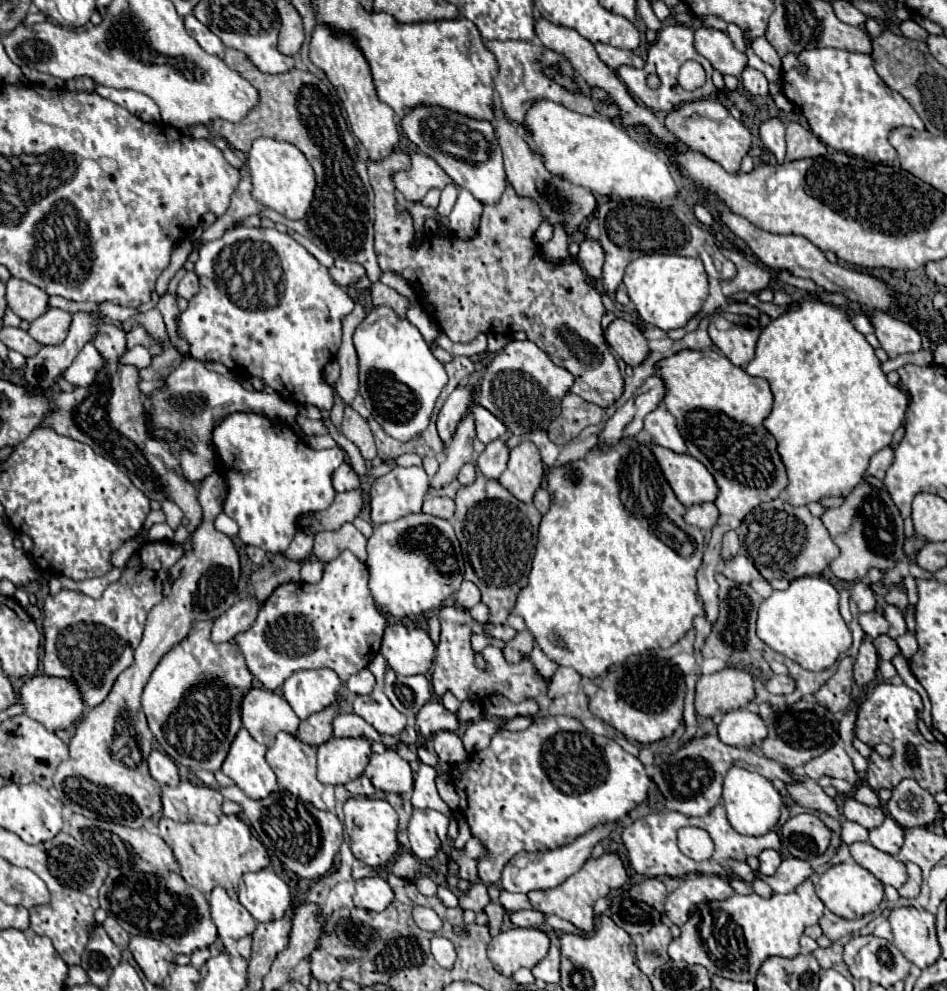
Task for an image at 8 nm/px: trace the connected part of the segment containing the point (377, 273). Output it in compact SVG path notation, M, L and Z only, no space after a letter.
M226 49L224 63L238 71L252 87L260 93L260 103L240 121L228 123L224 119L216 119L212 123L212 131L226 139L236 149L250 149L254 139L258 137L274 137L280 141L288 141L296 145L316 173L316 193L312 207L306 217L298 221L290 221L280 217L288 229L294 229L302 237L310 239L320 249L328 249L334 259L356 261L366 269L370 281L378 283L382 273L376 263L374 239L372 239L372 187L366 173L366 159L360 155L358 145L352 133L346 127L346 121L340 113L338 101L330 95L328 87L308 71L286 71L278 75L268 75L258 71L244 53Z

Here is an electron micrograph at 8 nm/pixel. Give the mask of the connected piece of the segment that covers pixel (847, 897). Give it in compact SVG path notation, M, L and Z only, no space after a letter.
M840 863L832 865L828 871L820 875L820 881L816 883L816 893L820 901L836 915L844 919L860 919L866 913L874 913L884 899L884 885L862 865L858 863Z

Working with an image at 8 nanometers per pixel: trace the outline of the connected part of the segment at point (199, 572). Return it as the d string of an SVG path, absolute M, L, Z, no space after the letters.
M220 473L208 475L198 491L198 503L204 513L202 523L190 535L192 549L184 551L170 567L162 587L162 601L148 613L144 637L134 651L134 663L118 675L104 703L88 709L76 725L76 733L70 741L70 759L60 763L54 775L54 787L60 801L74 813L114 821L126 827L142 827L162 807L160 783L148 775L144 749L152 749L154 737L146 723L140 697L156 663L160 663L176 643L182 643L188 637L194 621L216 619L238 601L238 553L230 537L214 529L214 519L222 513L224 499L224 477Z

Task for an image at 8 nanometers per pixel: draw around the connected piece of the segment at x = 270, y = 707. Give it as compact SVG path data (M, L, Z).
M252 687L240 703L242 725L262 745L272 745L276 733L296 733L300 719L286 699L264 687Z

